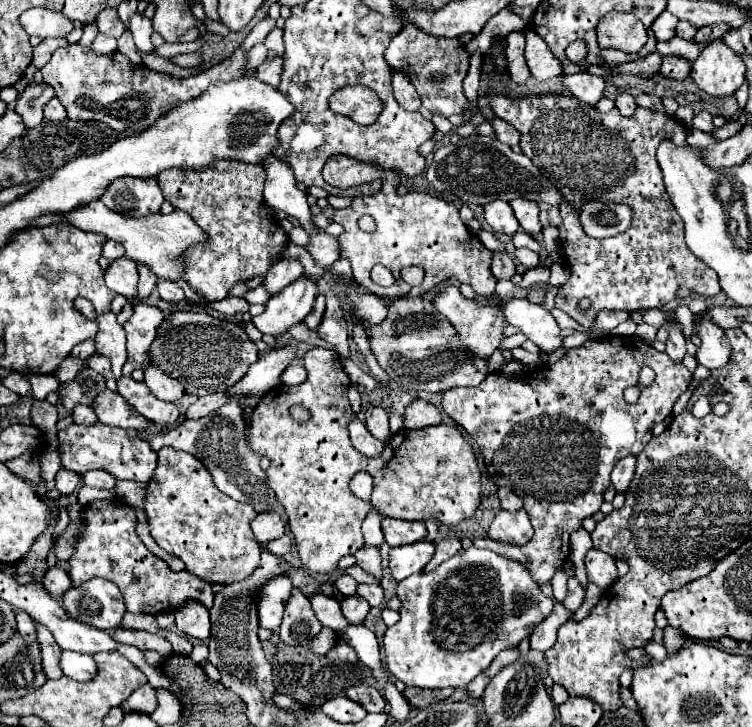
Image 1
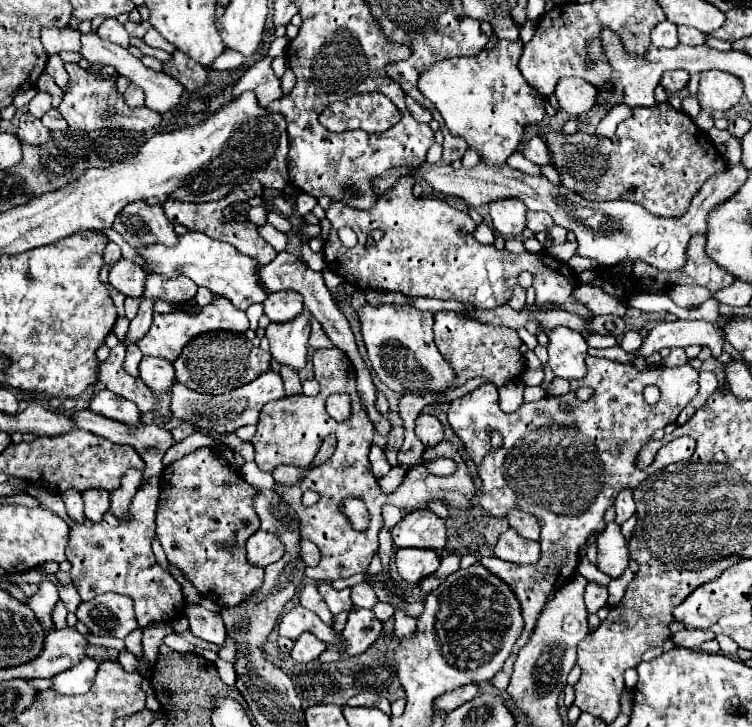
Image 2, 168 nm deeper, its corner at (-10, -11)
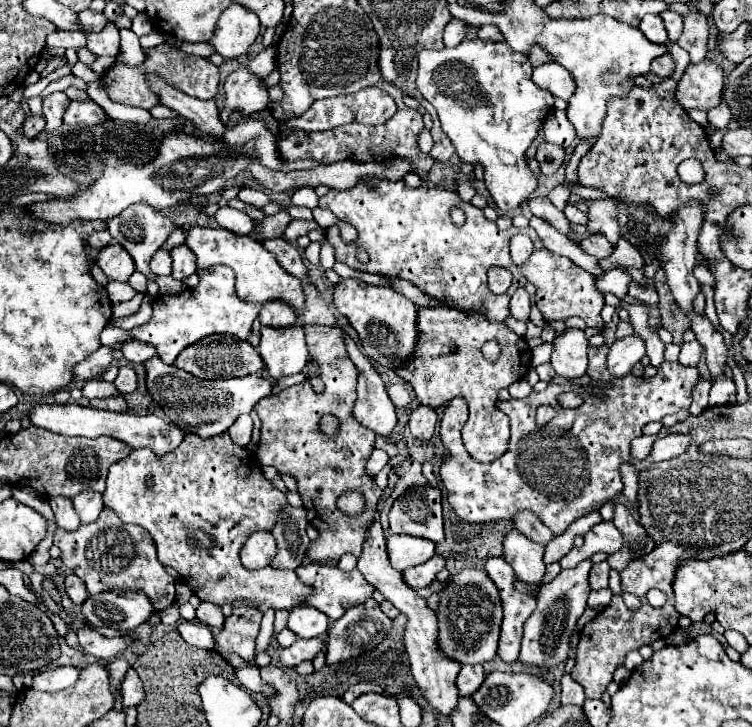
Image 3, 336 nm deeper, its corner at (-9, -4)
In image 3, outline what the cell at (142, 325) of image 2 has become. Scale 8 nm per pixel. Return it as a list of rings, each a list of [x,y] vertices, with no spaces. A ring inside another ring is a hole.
[[[115,344],[109,348],[99,348],[97,352],[93,352],[93,356],[89,356],[83,362],[79,362],[77,366],[73,366],[73,378],[77,378],[77,382],[81,382],[81,380],[89,380],[91,376],[101,376],[113,360],[113,356],[111,356],[113,348],[121,348],[121,344]]]

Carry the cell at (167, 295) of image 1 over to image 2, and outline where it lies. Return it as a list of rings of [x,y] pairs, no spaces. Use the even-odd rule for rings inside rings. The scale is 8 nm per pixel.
[[[150,275],[148,281],[146,281],[144,297],[162,299],[162,301],[180,305],[180,303],[192,301],[194,295],[196,295],[196,289],[198,287],[188,277],[168,279],[168,277],[162,277],[162,275]]]

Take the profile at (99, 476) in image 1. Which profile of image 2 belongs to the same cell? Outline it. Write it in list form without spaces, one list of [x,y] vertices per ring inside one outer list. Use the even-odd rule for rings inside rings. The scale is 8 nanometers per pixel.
[[[88,489],[82,493],[84,499],[84,515],[90,521],[100,521],[102,515],[110,509],[110,493],[106,489]]]

